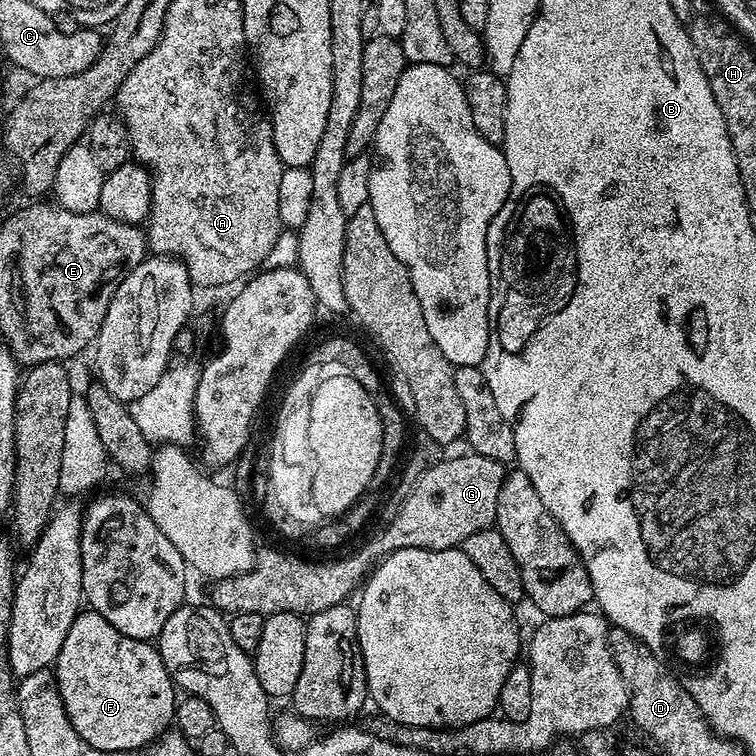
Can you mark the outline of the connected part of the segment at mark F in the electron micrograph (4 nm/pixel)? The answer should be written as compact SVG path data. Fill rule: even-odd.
M91 610L77 612L70 626L70 634L66 634L62 650L58 650L54 671L58 694L62 694L62 702L66 706L66 718L70 718L70 726L78 730L80 743L88 748L102 750L105 754L132 752L135 748L146 748L159 741L162 733L173 727L178 689L162 662L159 647L114 630L114 626L110 626L102 614Z

